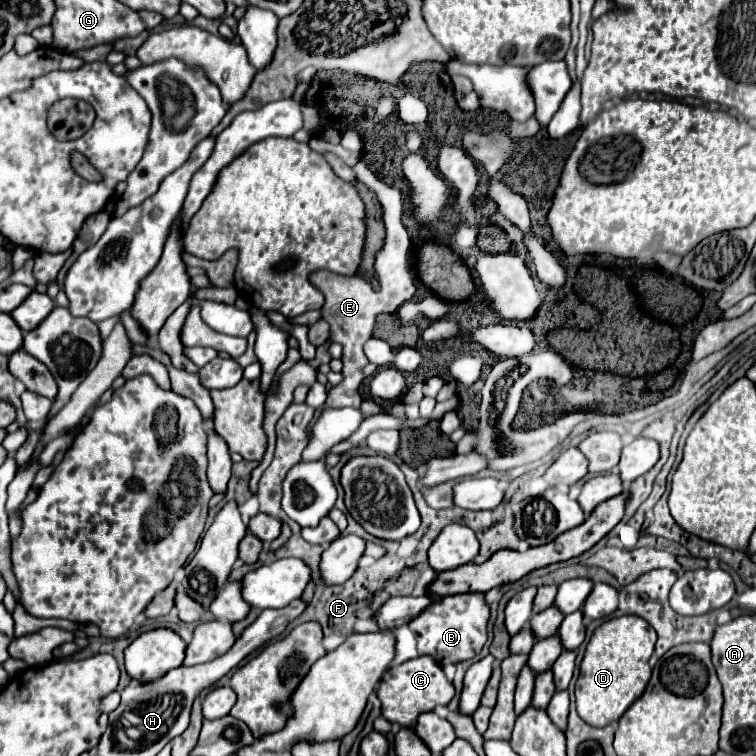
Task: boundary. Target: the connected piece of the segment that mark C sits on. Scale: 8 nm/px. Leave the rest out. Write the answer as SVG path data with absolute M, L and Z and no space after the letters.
M419 656L413 660L403 662L401 666L395 666L393 670L387 670L379 682L377 696L383 704L383 716L389 722L399 722L401 726L415 728L417 716L421 712L429 712L439 704L449 704L451 698L455 696L453 684L445 678L441 666L429 658L429 656Z

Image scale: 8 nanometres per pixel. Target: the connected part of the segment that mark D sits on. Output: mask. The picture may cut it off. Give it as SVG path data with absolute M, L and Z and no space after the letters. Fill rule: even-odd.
M619 616L595 628L575 686L577 712L587 724L601 728L619 720L619 716L643 694L651 678L649 658L653 654L655 640L657 634L649 628L647 620L641 620L639 616Z

